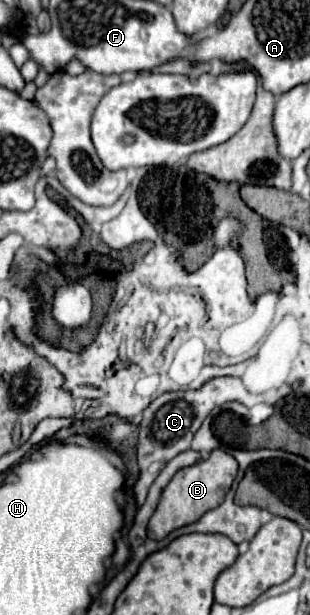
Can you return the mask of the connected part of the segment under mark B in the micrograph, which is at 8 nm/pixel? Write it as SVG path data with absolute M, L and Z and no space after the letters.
M213 449L209 459L199 461L199 463L195 463L191 467L185 467L185 469L177 471L175 477L169 481L169 485L165 487L163 495L161 495L157 511L149 521L147 535L151 539L163 539L173 529L189 525L189 523L197 521L203 513L215 509L219 503L223 503L227 491L231 489L231 485L233 485L233 481L237 477L237 469L239 469L239 465L237 465L233 455L229 455L223 449Z

